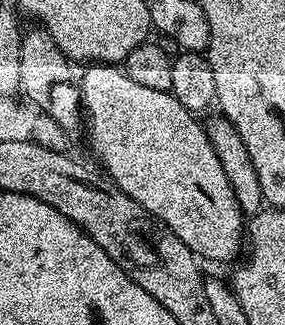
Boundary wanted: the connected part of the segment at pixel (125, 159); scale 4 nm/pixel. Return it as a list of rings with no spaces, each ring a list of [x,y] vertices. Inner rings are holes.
[[[95,63],[83,71],[86,72],[81,72],[80,86],[84,129],[88,131],[93,153],[102,162],[101,170],[110,182],[172,229],[172,233],[176,233],[176,237],[180,237],[180,241],[184,241],[199,260],[211,259],[214,263],[237,260],[244,251],[244,213],[236,201],[236,193],[232,193],[232,181],[228,181],[228,173],[224,173],[224,165],[220,165],[220,157],[205,126],[194,120],[197,119],[195,112],[184,109],[184,105],[180,105],[169,91],[147,89],[132,81],[121,66]]]

